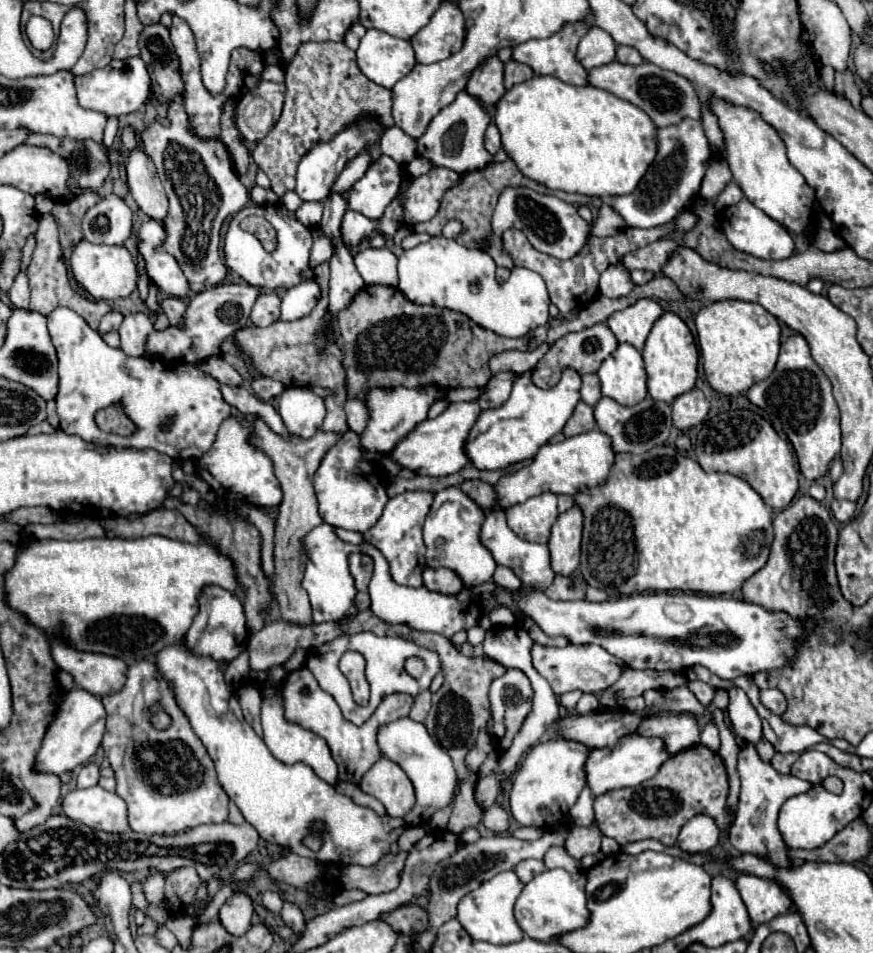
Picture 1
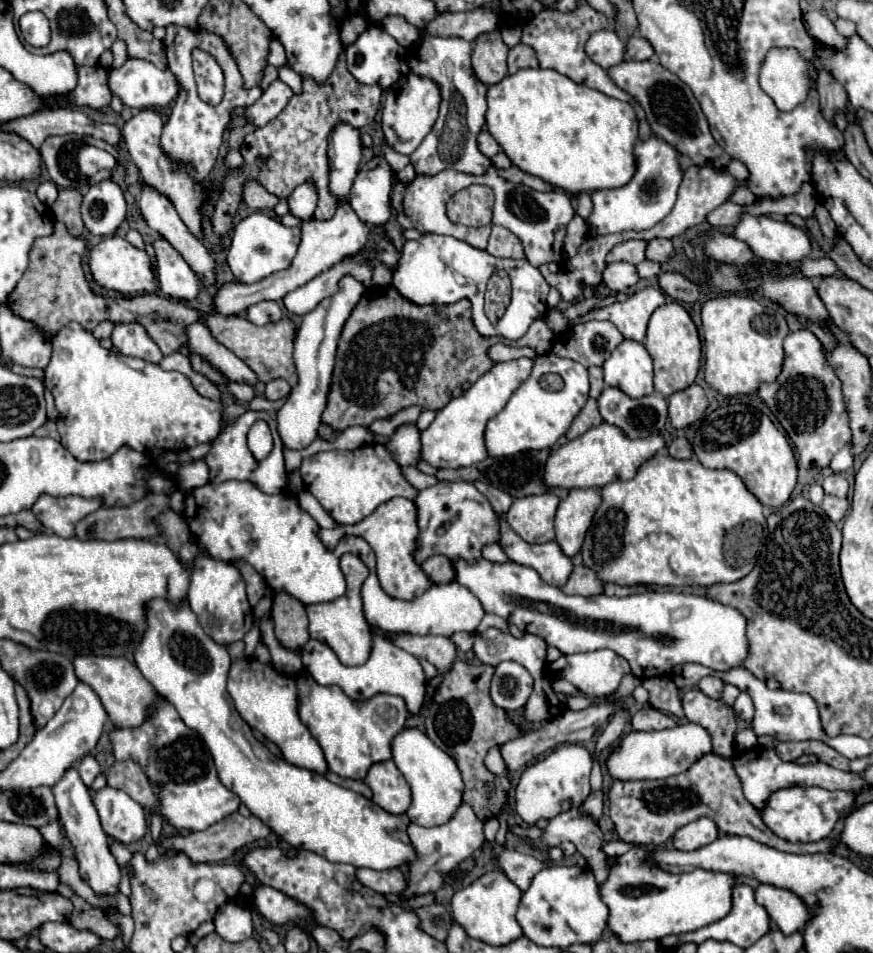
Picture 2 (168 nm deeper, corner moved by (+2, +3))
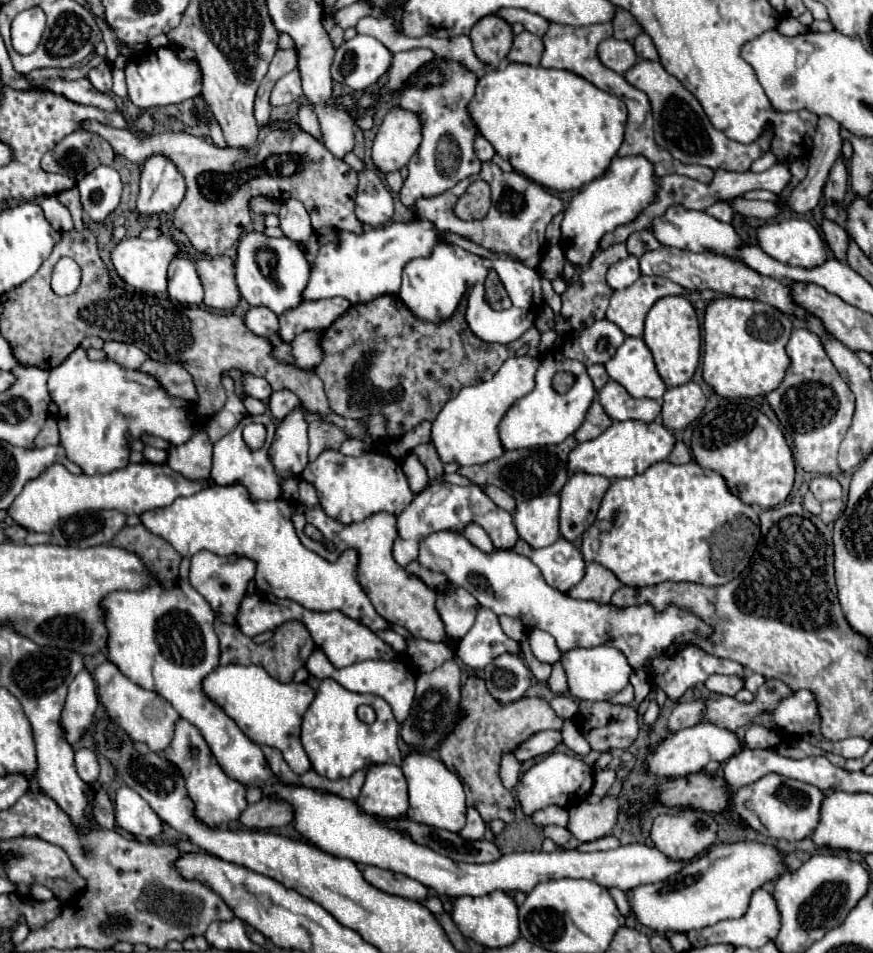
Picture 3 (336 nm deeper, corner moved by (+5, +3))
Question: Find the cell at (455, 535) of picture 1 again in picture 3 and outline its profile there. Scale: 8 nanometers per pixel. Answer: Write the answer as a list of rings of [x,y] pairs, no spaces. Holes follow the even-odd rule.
[[[447,483],[429,485],[427,489],[417,493],[415,499],[411,501],[411,505],[397,517],[399,537],[393,545],[393,557],[399,565],[405,567],[419,557],[419,543],[425,537],[429,537],[431,533],[437,533],[437,531],[463,533],[463,529],[471,523],[483,527],[497,549],[511,549],[513,543],[519,539],[519,535],[513,527],[511,513],[497,507],[477,485],[467,485],[467,487],[447,485]]]

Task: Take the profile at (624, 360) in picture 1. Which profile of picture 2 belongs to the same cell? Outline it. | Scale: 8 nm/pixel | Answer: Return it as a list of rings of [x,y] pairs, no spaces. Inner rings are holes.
[[[630,339],[622,341],[602,369],[606,385],[622,389],[632,399],[654,393],[652,359],[642,343]]]

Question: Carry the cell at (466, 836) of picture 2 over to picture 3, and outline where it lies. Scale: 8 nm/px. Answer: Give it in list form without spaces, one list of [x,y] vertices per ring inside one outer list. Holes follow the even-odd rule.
[[[467,807],[467,823],[459,831],[459,837],[465,841],[477,841],[477,839],[483,839],[483,833],[485,833],[485,823],[481,815],[473,807]]]

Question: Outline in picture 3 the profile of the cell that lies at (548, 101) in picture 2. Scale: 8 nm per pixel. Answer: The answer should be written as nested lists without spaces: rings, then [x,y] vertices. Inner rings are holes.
[[[509,63],[497,71],[487,71],[477,83],[477,93],[469,103],[469,113],[479,133],[493,143],[493,149],[507,159],[517,173],[523,173],[531,181],[555,191],[577,191],[605,175],[611,159],[623,143],[627,123],[627,107],[615,95],[585,83],[585,79],[571,71],[531,67],[523,63]]]

